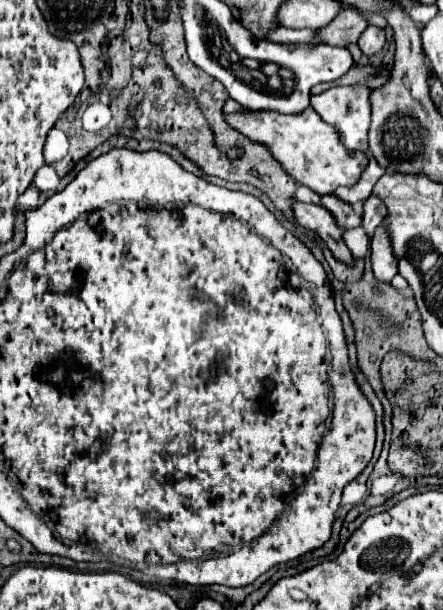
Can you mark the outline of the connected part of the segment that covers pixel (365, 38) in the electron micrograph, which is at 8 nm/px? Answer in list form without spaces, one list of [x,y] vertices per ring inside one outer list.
[[[370,25],[370,27],[360,35],[360,39],[358,39],[358,47],[362,49],[362,53],[364,53],[366,57],[376,55],[376,53],[384,47],[384,43],[386,43],[386,33],[384,33],[384,29],[372,27],[372,25]]]

